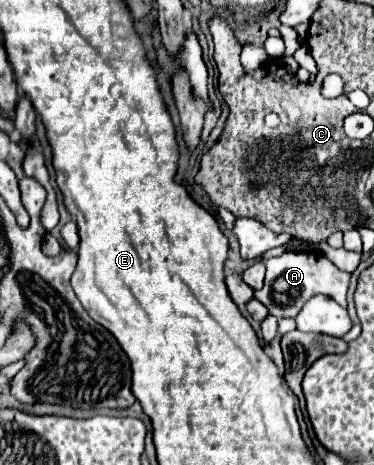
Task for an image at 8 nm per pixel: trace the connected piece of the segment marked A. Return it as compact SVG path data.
M283 252L277 258L265 260L267 266L267 276L265 276L265 286L255 292L255 298L267 306L267 310L277 316L297 316L299 308L315 294L325 294L331 296L335 302L345 306L345 294L349 286L349 274L339 270L329 258L317 252Z

